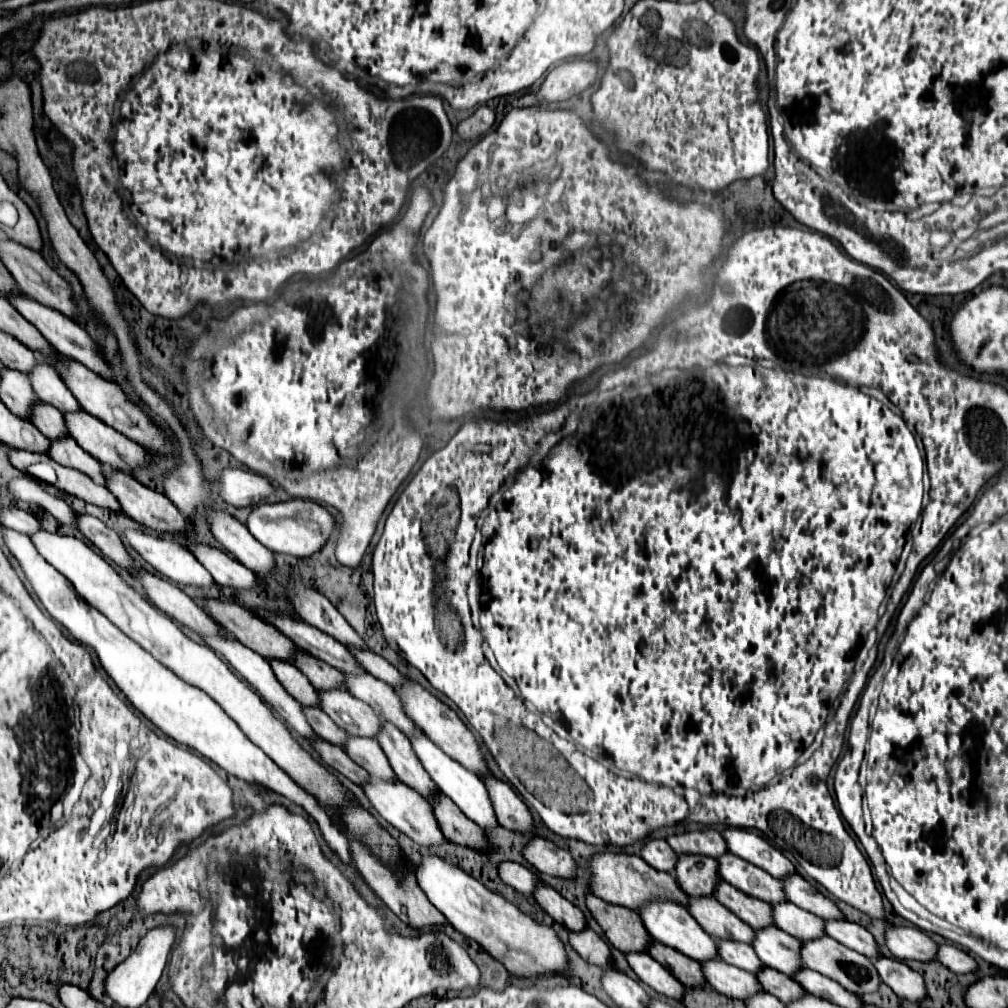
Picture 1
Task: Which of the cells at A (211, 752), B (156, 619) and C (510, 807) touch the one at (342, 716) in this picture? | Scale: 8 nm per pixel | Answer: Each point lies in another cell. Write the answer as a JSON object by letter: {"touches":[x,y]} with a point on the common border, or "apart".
{"A":"apart","B":"apart","C":"apart"}

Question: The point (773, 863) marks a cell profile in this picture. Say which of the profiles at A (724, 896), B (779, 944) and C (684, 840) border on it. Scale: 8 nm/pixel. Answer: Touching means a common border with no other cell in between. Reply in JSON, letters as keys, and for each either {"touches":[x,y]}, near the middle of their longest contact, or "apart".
{"A":"apart","B":"apart","C":{"touches":[723,840]}}

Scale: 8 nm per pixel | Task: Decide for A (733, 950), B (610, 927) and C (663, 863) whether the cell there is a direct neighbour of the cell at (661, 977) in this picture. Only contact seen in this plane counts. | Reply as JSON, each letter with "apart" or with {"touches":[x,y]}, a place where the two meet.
{"A":"apart","B":{"touches":[634,951]},"C":"apart"}

